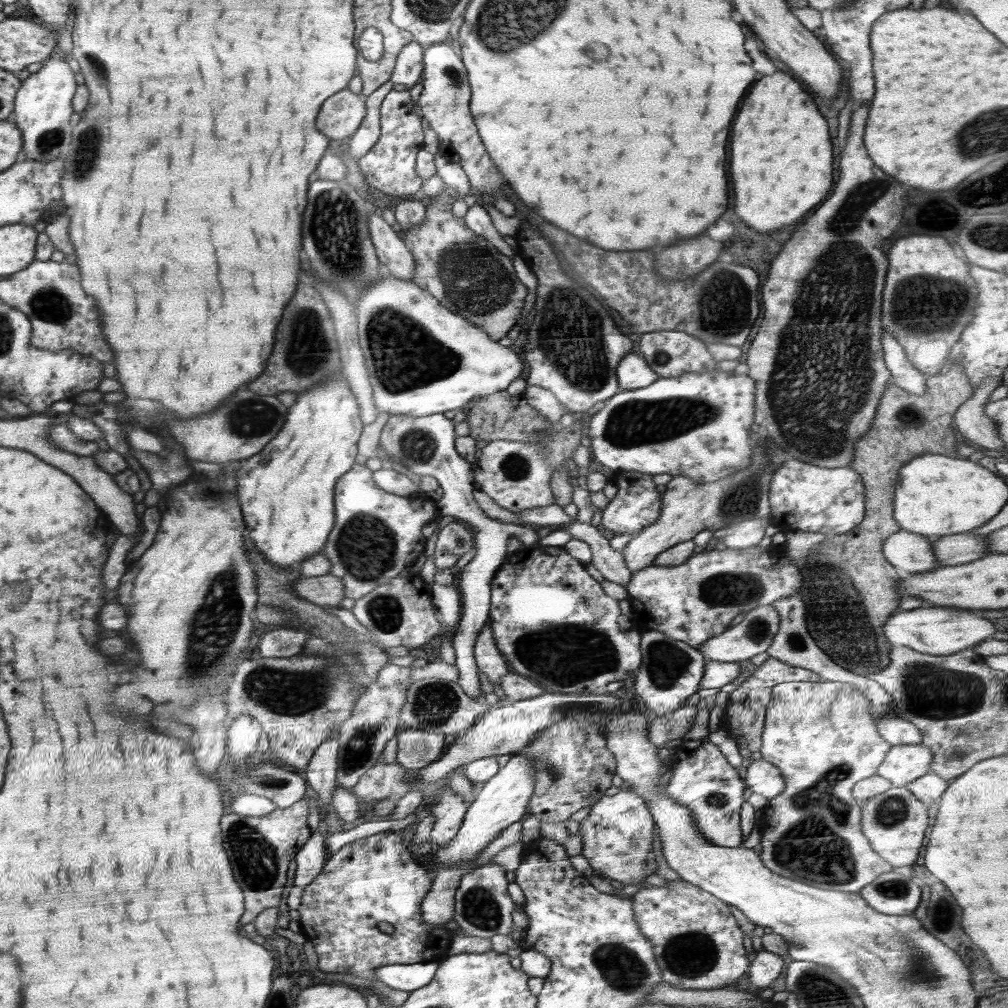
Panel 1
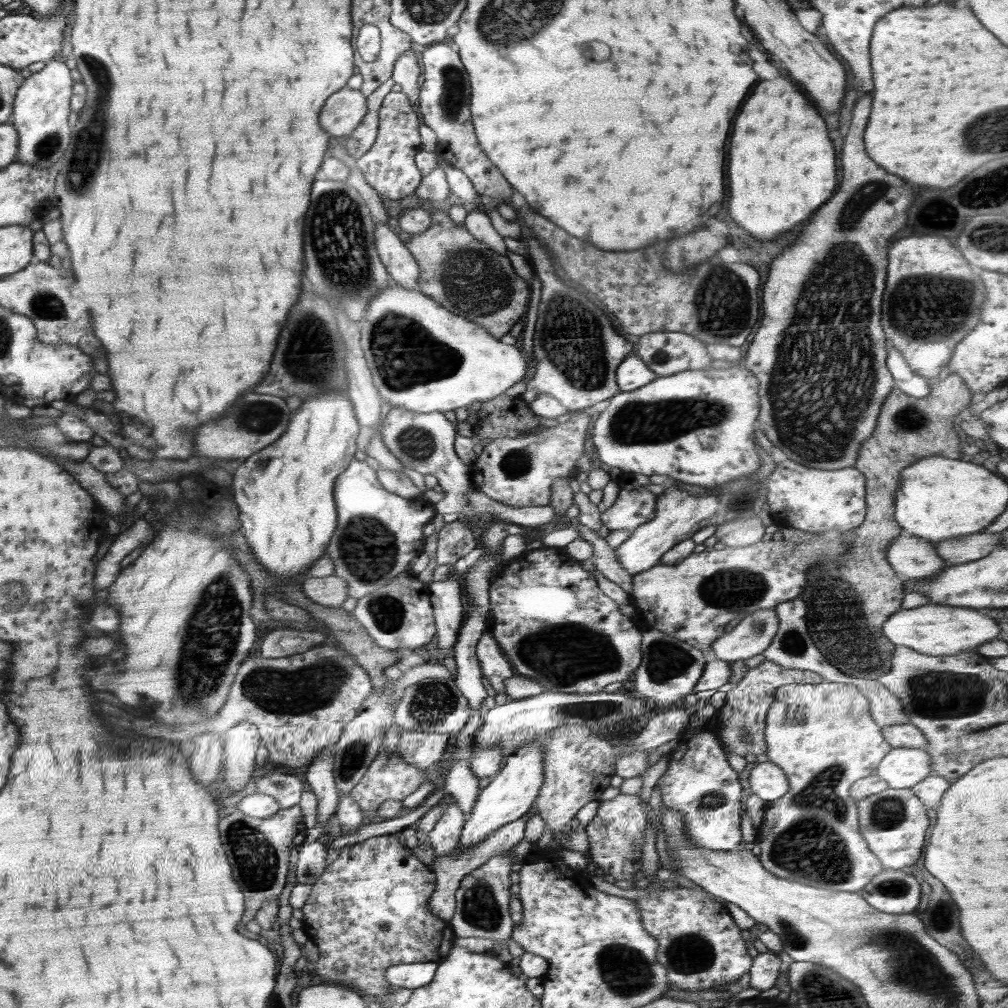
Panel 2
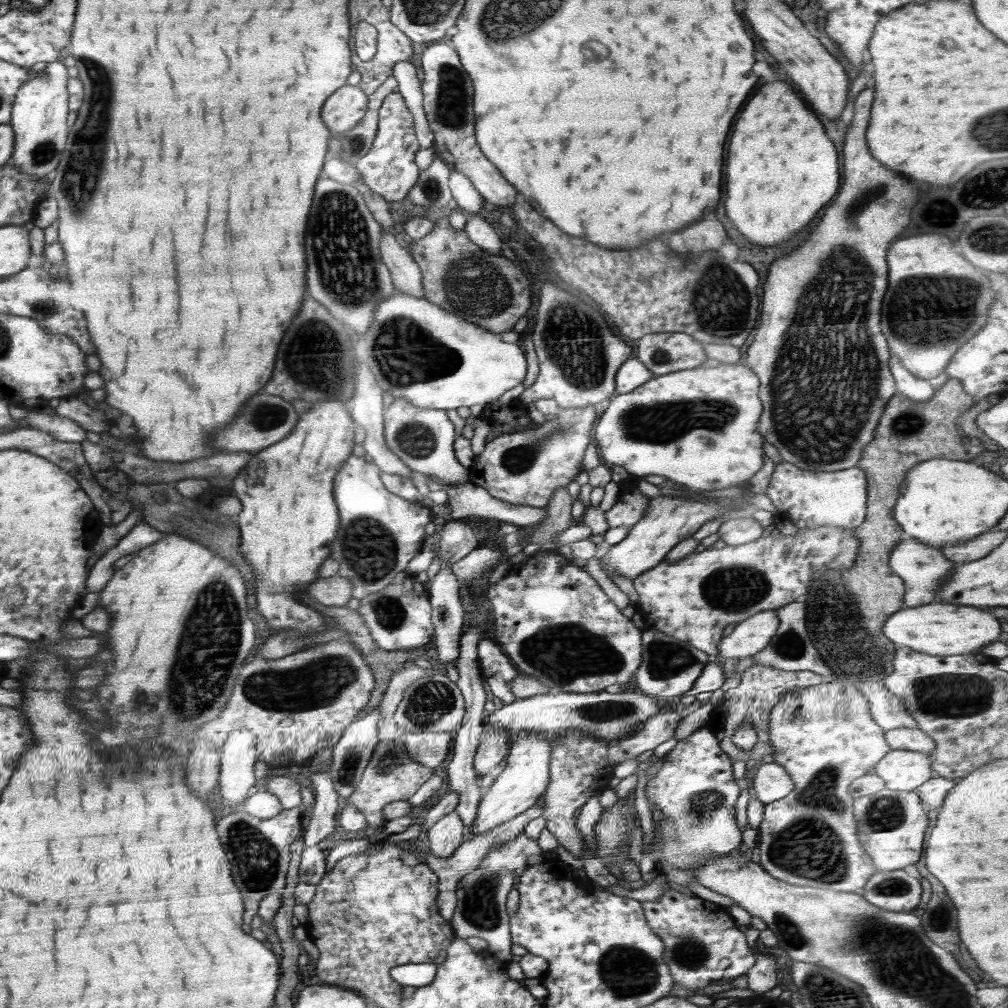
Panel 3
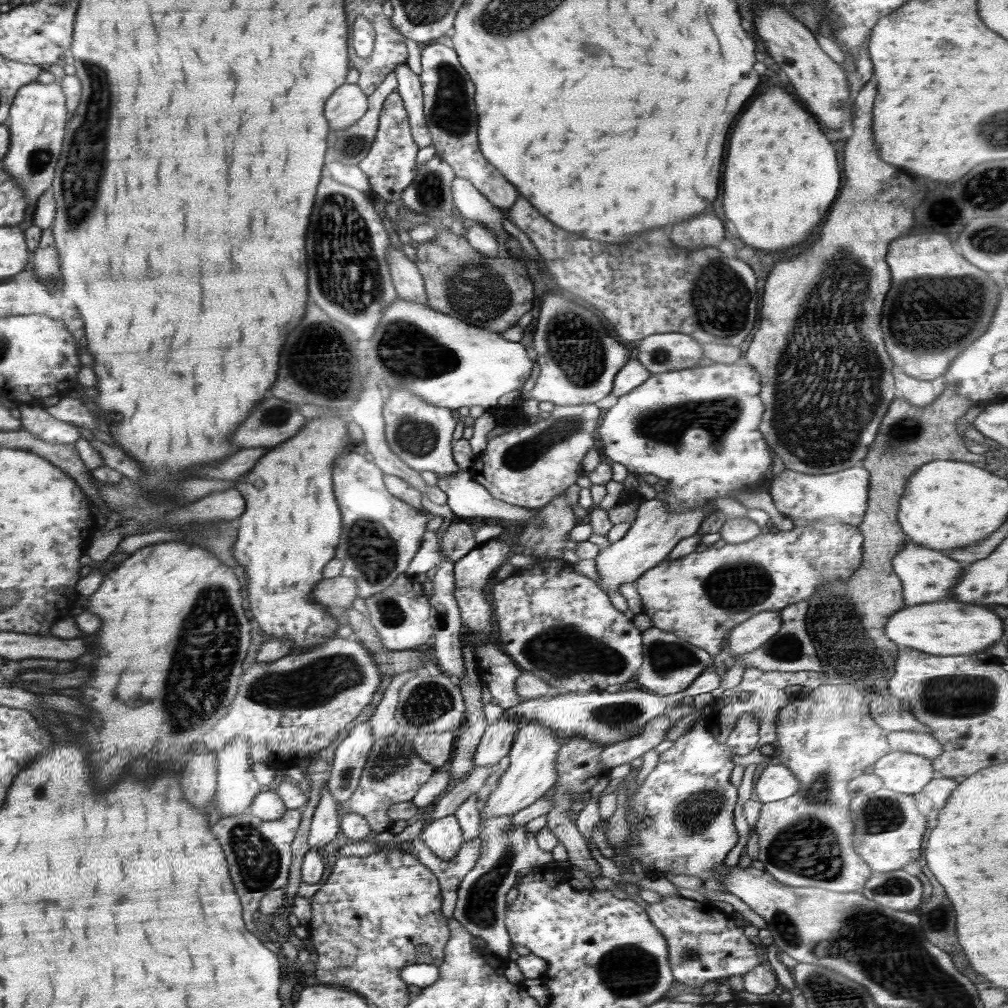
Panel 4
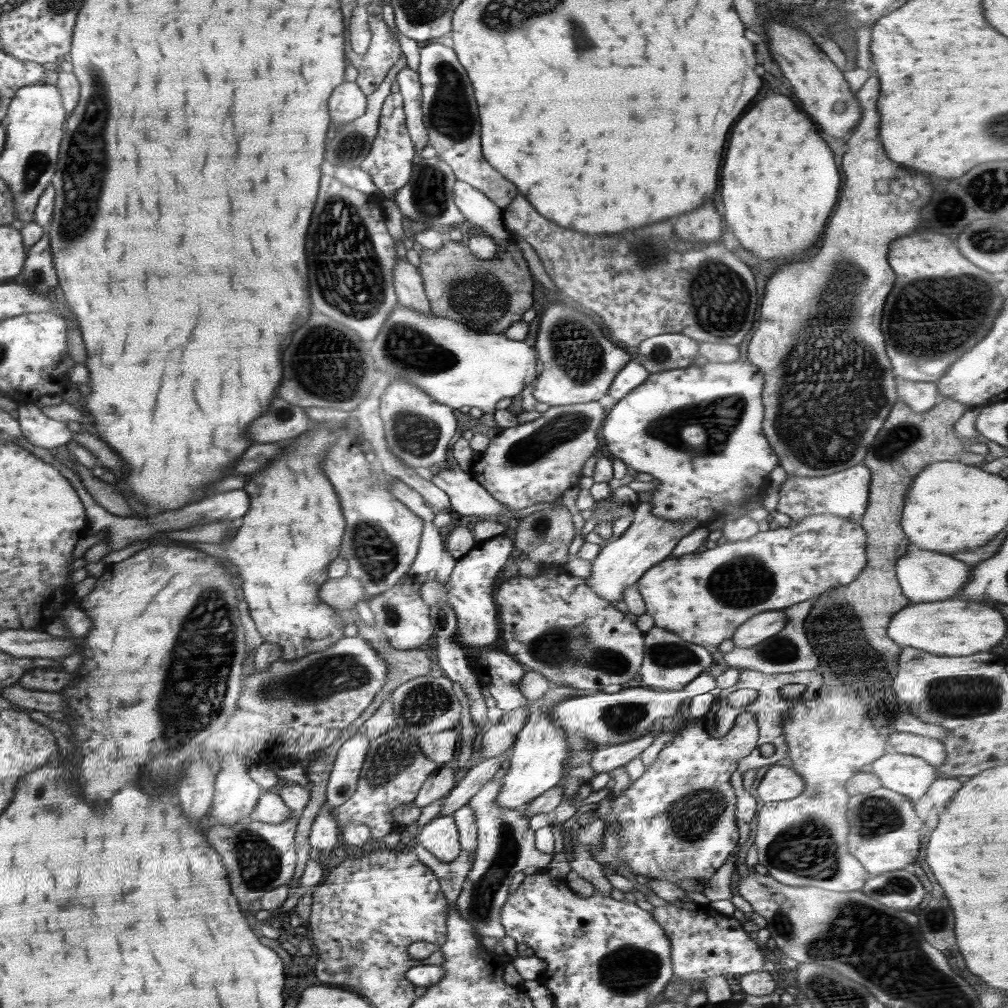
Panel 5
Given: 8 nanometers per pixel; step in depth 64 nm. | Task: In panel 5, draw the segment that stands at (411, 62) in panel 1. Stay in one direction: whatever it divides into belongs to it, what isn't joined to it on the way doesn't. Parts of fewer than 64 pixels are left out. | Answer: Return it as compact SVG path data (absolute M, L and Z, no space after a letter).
M404 68L396 76L396 81L400 85L398 93L403 97L403 110L406 116L406 127L408 135L416 150L416 162L412 165L410 180L400 190L396 191L393 201L400 208L402 216L410 222L420 222L429 228L446 233L449 229L460 227L468 229L471 224L468 219L458 210L454 204L453 188L456 184L456 175L453 170L443 160L438 158L425 159L420 157L422 148L428 144L426 128L423 124L423 97L419 75L414 69Z

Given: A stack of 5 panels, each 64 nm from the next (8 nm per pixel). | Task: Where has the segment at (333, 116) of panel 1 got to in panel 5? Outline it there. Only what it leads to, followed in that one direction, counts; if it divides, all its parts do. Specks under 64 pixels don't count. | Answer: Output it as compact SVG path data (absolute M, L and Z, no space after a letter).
M344 82L334 88L328 110L330 120L336 127L352 122L362 116L367 107L367 96L361 92L356 82Z

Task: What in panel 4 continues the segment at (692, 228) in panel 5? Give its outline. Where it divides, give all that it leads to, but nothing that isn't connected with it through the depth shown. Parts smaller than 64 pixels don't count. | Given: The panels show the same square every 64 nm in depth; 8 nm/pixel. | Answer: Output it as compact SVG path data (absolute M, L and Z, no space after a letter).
M708 206L704 214L698 214L696 218L676 224L670 232L670 238L676 246L682 248L716 247L724 239L724 226L722 220Z

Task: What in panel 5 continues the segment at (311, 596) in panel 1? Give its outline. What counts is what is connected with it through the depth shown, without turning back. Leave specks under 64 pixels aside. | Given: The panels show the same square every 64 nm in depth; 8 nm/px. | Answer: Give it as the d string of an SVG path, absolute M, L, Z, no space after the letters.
M350 576L328 580L318 590L318 597L326 605L338 611L354 609L358 602L368 600L365 597L360 580Z

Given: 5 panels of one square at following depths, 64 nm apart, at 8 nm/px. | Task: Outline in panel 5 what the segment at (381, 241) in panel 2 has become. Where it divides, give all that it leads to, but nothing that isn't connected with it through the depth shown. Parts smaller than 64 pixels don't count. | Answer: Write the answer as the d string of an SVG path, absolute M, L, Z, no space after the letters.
M398 258L392 272L398 304L422 312L426 316L431 314L429 298L426 296L419 270L408 260Z

